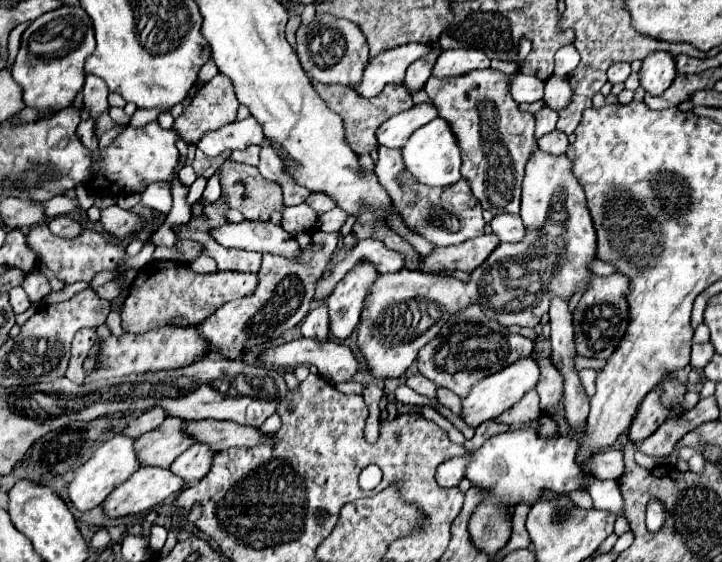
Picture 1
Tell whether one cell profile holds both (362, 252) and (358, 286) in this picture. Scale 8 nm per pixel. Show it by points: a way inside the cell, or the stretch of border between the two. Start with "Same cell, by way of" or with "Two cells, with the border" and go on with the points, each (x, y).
Two cells, with the border (325, 300), (332, 294), (336, 285), (350, 271), (355, 270), (360, 263), (369, 263), (376, 268), (376, 271), (379, 271), (379, 274)

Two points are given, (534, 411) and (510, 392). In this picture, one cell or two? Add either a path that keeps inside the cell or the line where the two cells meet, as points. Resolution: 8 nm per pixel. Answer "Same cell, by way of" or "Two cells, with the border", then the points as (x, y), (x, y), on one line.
Two cells, with the border (495, 420), (495, 418), (504, 414), (504, 411), (510, 409), (514, 403), (517, 403), (528, 391), (535, 390)

